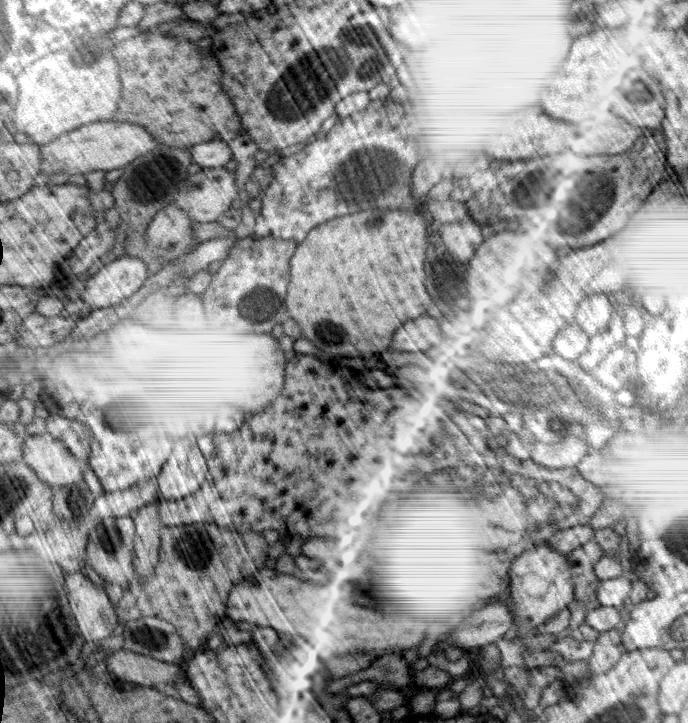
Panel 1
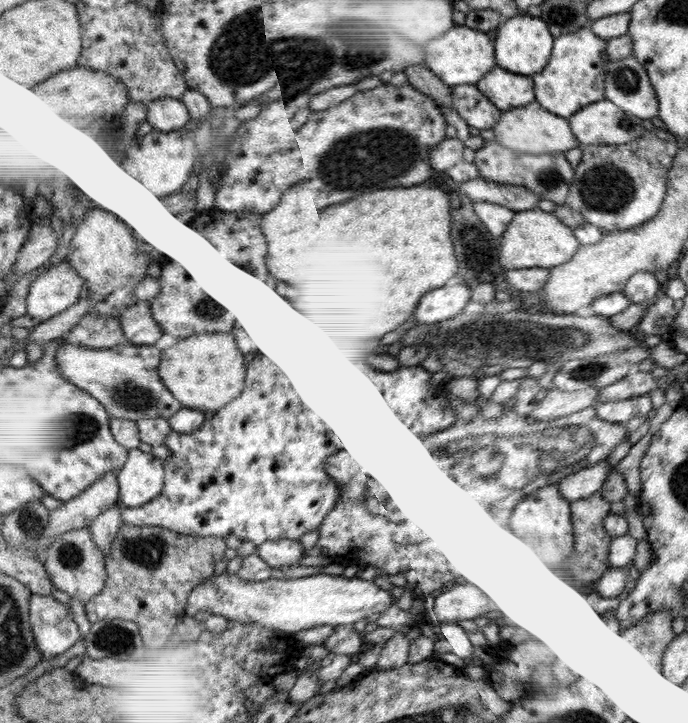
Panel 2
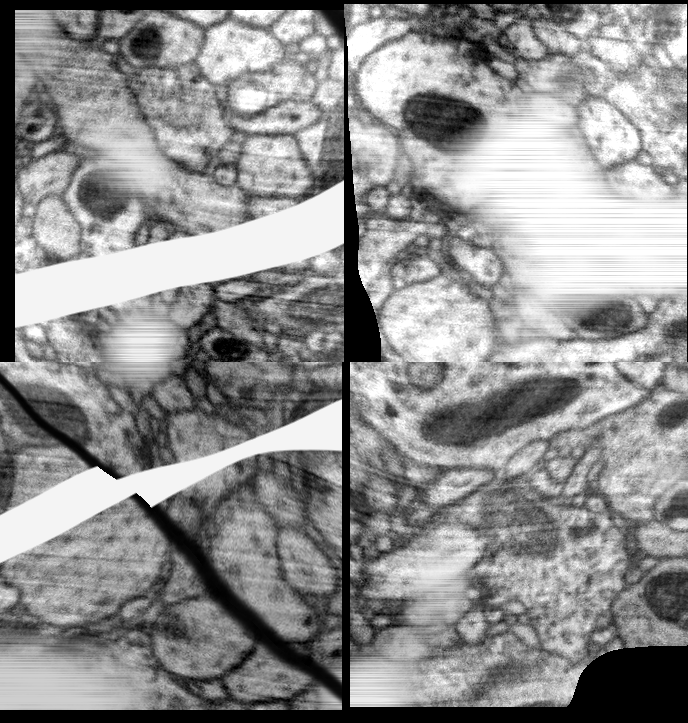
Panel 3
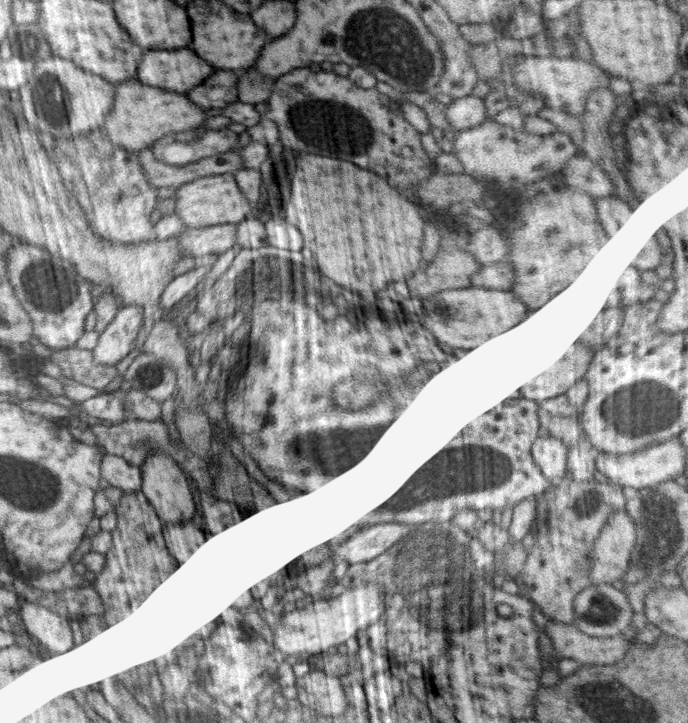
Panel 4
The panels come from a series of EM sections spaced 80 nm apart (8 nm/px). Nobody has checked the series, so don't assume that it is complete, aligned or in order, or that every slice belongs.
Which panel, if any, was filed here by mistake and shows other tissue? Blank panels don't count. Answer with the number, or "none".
none

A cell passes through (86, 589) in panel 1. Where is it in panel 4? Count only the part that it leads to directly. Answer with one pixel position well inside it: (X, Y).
(674, 613)

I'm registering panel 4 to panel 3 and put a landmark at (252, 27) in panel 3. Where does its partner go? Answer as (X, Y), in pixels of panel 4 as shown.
(174, 89)

